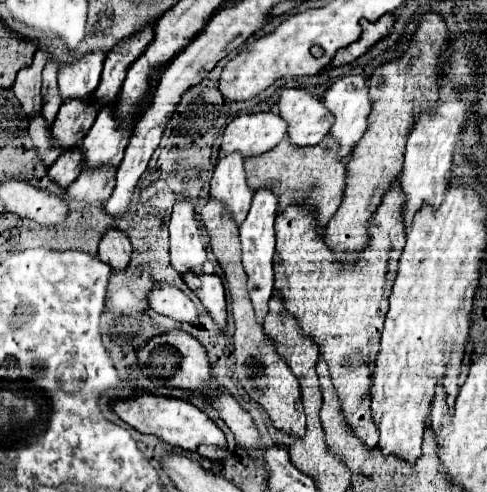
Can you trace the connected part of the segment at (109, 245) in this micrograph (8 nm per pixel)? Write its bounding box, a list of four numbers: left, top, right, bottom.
[99,228,133,270]

